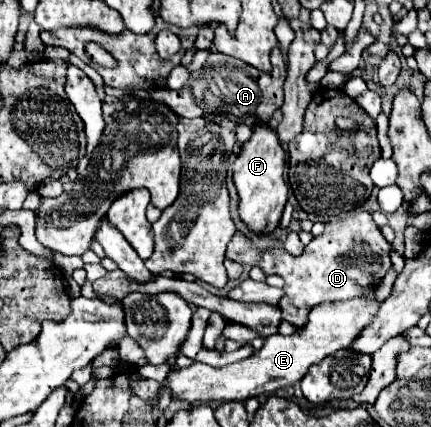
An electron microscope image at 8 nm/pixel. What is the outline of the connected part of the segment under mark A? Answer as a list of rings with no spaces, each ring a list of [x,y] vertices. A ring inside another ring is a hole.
[[[277,47],[273,49],[273,69],[267,73],[223,53],[211,53],[201,71],[193,79],[189,79],[179,91],[165,87],[151,93],[143,91],[139,93],[139,97],[169,103],[173,111],[181,117],[207,117],[217,123],[221,123],[221,119],[231,119],[231,127],[237,123],[245,123],[251,127],[257,117],[261,121],[269,121],[273,111],[283,105],[283,81],[285,59]]]

